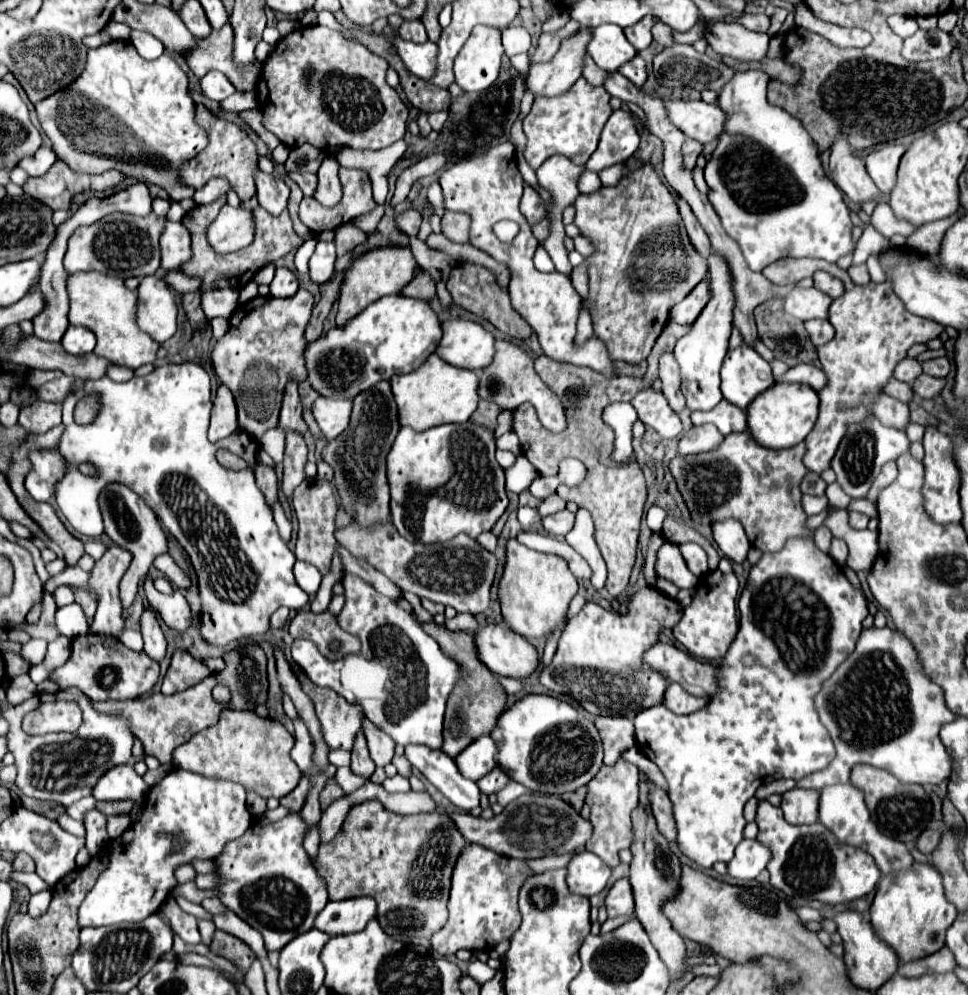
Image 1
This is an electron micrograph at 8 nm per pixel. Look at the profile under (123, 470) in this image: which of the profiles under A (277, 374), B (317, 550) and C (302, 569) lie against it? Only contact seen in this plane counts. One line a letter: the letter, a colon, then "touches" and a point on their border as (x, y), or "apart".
A: touches (248, 433)
B: touches (293, 552)
C: touches (297, 583)

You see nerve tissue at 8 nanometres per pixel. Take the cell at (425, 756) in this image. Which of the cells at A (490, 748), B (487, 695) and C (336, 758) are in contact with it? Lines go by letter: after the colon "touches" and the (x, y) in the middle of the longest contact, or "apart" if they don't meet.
A: touches (462, 773)
B: touches (447, 754)
C: apart

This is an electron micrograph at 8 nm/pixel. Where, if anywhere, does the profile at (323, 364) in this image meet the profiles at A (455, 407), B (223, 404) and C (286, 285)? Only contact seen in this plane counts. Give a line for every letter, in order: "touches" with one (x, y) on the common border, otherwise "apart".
A: touches (413, 369)
B: apart
C: apart

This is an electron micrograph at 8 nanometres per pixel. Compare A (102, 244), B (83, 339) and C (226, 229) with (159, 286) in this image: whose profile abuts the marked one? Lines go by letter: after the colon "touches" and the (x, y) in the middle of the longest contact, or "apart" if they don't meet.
A: touches (148, 275)
B: apart
C: apart

